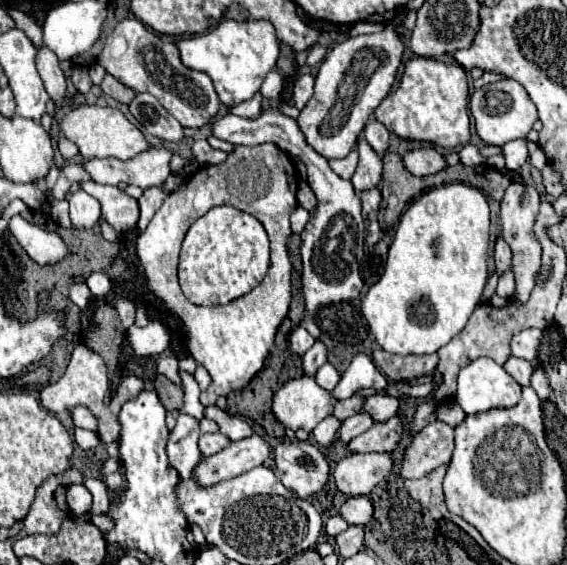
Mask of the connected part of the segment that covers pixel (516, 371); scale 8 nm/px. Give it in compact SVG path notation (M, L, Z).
M511 355L511 357L505 361L503 367L505 367L505 371L507 371L509 375L515 377L515 381L517 381L519 385L529 385L529 379L531 379L531 373L533 373L533 365L531 365L529 361Z

